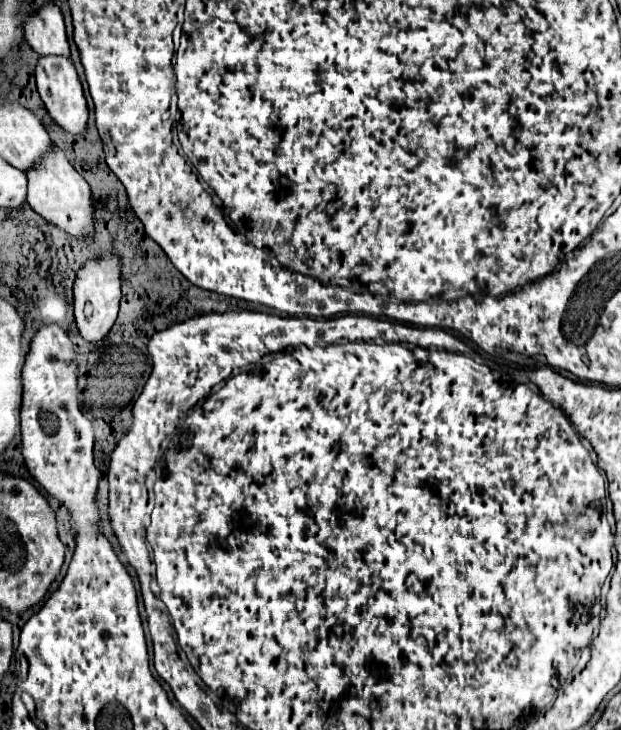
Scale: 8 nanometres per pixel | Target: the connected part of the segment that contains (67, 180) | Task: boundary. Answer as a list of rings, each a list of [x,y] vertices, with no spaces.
[[[55,143],[51,145],[51,155],[47,155],[47,159],[43,159],[43,163],[39,163],[39,167],[27,171],[27,179],[29,179],[27,203],[39,215],[43,215],[49,223],[71,233],[73,237],[85,237],[93,231],[91,189],[89,189],[87,181],[65,159],[65,153]]]

